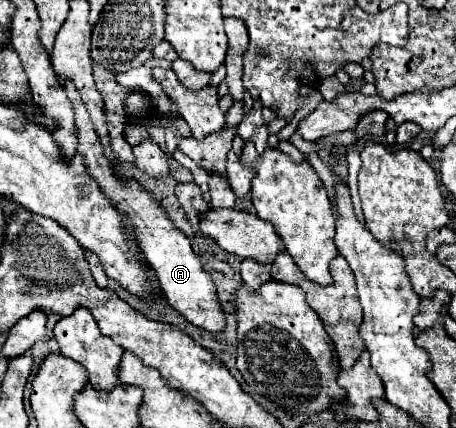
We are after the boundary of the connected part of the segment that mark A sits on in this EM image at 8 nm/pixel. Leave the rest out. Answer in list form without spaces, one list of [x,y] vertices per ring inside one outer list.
[[[75,103],[73,109],[75,109],[75,131],[79,137],[77,151],[87,159],[87,169],[89,169],[87,173],[97,181],[105,199],[109,199],[111,205],[121,215],[127,217],[127,223],[133,225],[137,243],[139,243],[145,259],[153,267],[153,271],[159,279],[161,291],[167,297],[169,305],[199,329],[205,329],[209,333],[225,331],[225,315],[223,315],[221,303],[217,299],[215,285],[213,285],[211,277],[203,271],[197,255],[193,253],[189,237],[169,221],[163,207],[151,197],[151,193],[143,185],[139,185],[133,179],[123,179],[121,175],[117,175],[113,161],[107,159],[103,153],[103,145],[99,141],[99,135],[93,129],[93,121],[91,121],[85,105]]]

